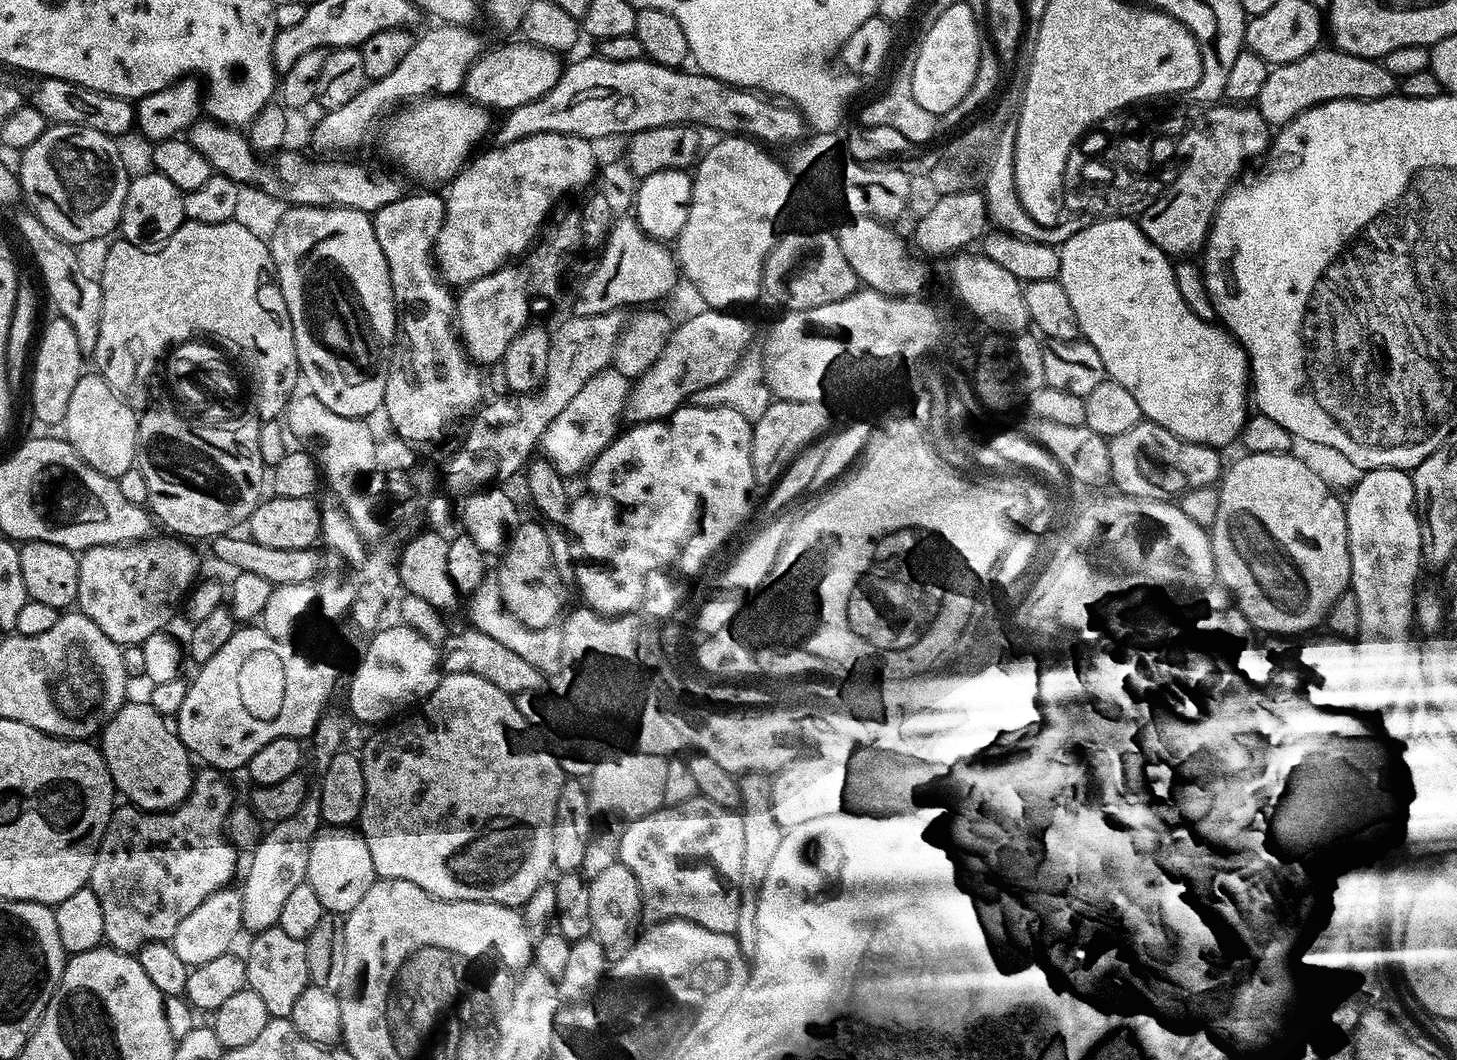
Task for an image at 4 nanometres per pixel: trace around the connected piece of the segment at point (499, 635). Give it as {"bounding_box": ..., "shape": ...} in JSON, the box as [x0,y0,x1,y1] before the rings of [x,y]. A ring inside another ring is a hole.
{"bounding_box":[469,572,562,676],"shape":[[[489,572],[484,576],[483,582],[469,595],[470,600],[470,620],[471,627],[476,628],[480,633],[487,634],[496,642],[506,646],[508,650],[513,650],[514,654],[529,662],[546,676],[559,675],[562,658],[562,628],[560,624],[550,627],[543,627],[542,630],[533,630],[518,621],[514,615],[504,608],[501,596],[501,587],[494,572]]]}

